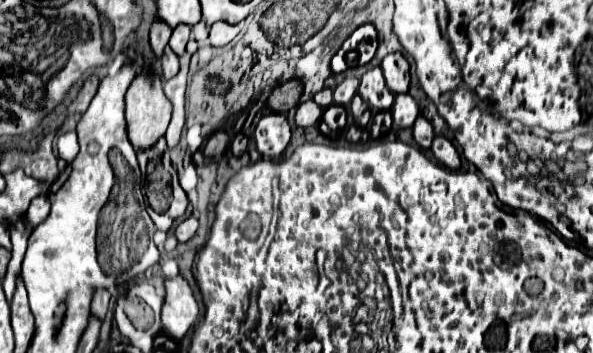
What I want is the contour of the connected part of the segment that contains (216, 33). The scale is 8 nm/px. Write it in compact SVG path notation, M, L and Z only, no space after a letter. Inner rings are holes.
M214 22L214 24L210 26L210 36L208 36L208 40L210 40L212 46L226 46L226 44L230 44L230 42L236 38L238 32L240 32L240 26L238 26L238 24Z

